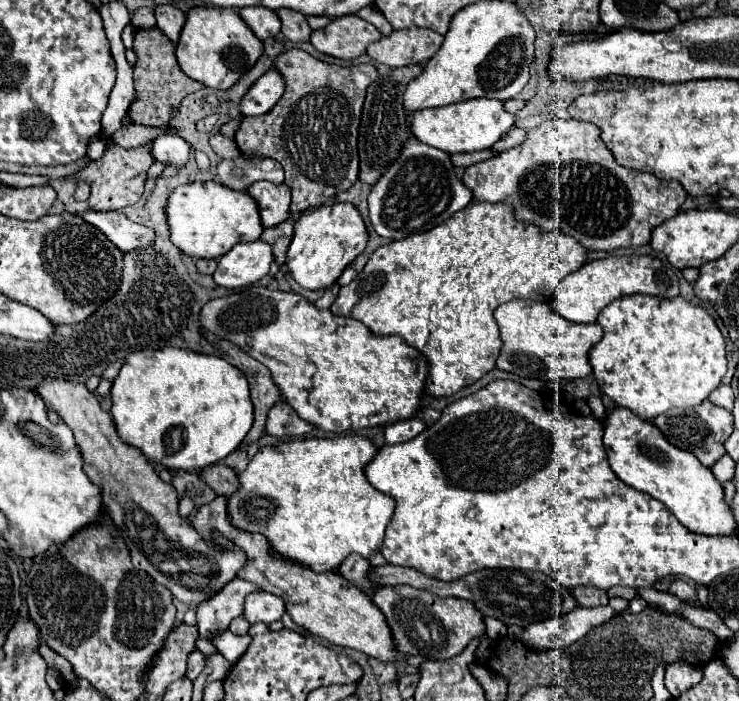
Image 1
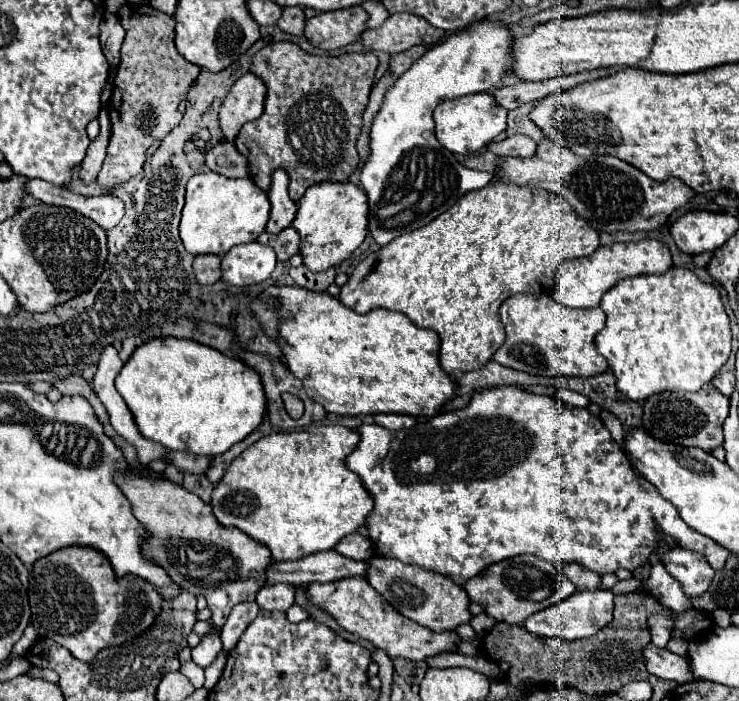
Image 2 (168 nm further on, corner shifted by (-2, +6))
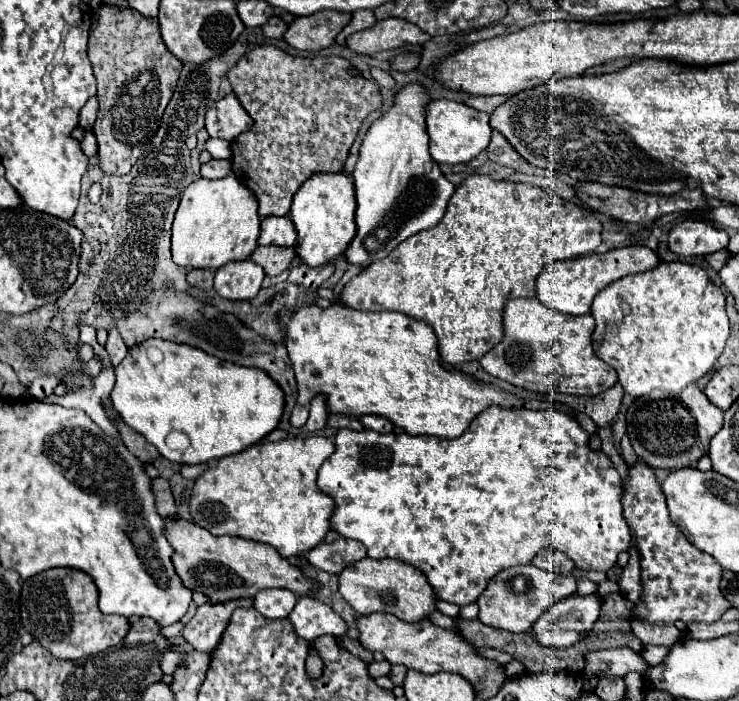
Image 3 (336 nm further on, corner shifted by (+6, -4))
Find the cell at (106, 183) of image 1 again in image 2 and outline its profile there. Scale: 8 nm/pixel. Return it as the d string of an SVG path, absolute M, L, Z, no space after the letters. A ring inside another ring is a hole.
M124 5L118 13L122 27L126 29L126 39L122 43L122 57L120 65L114 77L114 93L120 93L120 117L110 115L112 121L112 133L108 143L108 153L102 165L102 171L98 173L98 185L104 189L114 189L124 185L128 179L138 175L146 163L146 159L158 149L160 141L170 133L172 127L176 127L184 115L188 89L192 81L196 81L200 69L180 57L180 53L174 47L174 17L168 17L150 5Z

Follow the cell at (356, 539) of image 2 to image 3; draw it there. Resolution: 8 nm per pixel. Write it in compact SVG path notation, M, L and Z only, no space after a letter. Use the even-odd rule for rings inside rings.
M336 539L334 543L326 545L320 543L316 549L308 553L308 561L318 569L328 573L340 573L346 565L360 561L366 557L366 547L354 539Z

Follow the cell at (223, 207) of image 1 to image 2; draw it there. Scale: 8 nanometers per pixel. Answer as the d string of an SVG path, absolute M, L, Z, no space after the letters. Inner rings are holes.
M214 171L194 175L186 185L186 205L182 209L180 239L188 253L224 255L230 247L252 243L264 231L270 215L266 191L252 179L228 179Z

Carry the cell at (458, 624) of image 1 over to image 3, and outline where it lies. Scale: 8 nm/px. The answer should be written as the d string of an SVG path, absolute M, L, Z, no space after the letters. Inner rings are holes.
M360 559L338 575L342 597L362 615L370 613L392 613L402 621L420 621L436 611L432 587L428 587L426 577L412 565L398 559Z

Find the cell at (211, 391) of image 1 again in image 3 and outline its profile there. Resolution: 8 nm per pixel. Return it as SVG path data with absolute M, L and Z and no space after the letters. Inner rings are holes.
M148 339L128 349L128 355L116 367L116 385L110 399L122 421L140 435L144 435L146 441L152 443L164 459L172 459L172 449L166 445L166 435L172 429L186 433L190 445L184 451L178 451L178 457L174 459L178 463L192 465L234 455L258 443L262 437L266 437L270 431L278 427L284 409L284 391L280 391L280 385L274 379L270 379L268 373L256 367L242 367L230 361L220 361L218 357L212 357L200 349L176 345L172 341L162 339Z

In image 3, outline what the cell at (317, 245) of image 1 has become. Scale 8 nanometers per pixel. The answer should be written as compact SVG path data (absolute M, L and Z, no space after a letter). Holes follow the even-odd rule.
M344 171L328 175L312 175L300 185L292 201L290 219L298 231L296 253L302 257L306 265L322 267L324 263L344 253L348 241L352 241L352 235L356 235L354 209L356 209L354 183L352 177Z

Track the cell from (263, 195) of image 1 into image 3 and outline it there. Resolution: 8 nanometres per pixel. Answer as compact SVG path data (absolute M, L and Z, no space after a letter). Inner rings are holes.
M270 216L261 220L258 245L278 245L278 247L294 247L296 245L296 229L288 216Z

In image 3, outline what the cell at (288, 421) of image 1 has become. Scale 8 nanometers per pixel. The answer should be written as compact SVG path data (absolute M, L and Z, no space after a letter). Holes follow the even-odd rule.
M164 289L164 291L152 291L150 297L134 311L126 313L120 321L118 321L118 331L124 339L124 343L128 347L134 347L150 337L158 337L158 339L166 339L166 341L174 341L174 343L186 343L190 347L198 347L202 351L206 351L208 355L214 355L218 359L224 361L232 361L238 365L250 365L250 367L260 367L264 371L268 371L274 381L278 381L278 385L284 389L286 393L286 407L284 407L284 415L280 419L280 429L288 431L290 435L306 435L306 433L314 433L318 429L322 429L326 425L328 419L328 411L326 411L326 399L324 395L316 395L312 399L312 409L310 409L310 419L304 427L294 429L290 425L290 411L296 405L296 397L298 397L298 389L296 389L296 379L294 379L294 371L292 371L292 363L286 351L284 343L272 343L264 337L260 337L256 331L252 331L250 327L246 327L234 313L224 313L212 305L204 305L200 301L196 301L194 297L190 297L188 293L180 293L180 291L172 291L172 289Z

